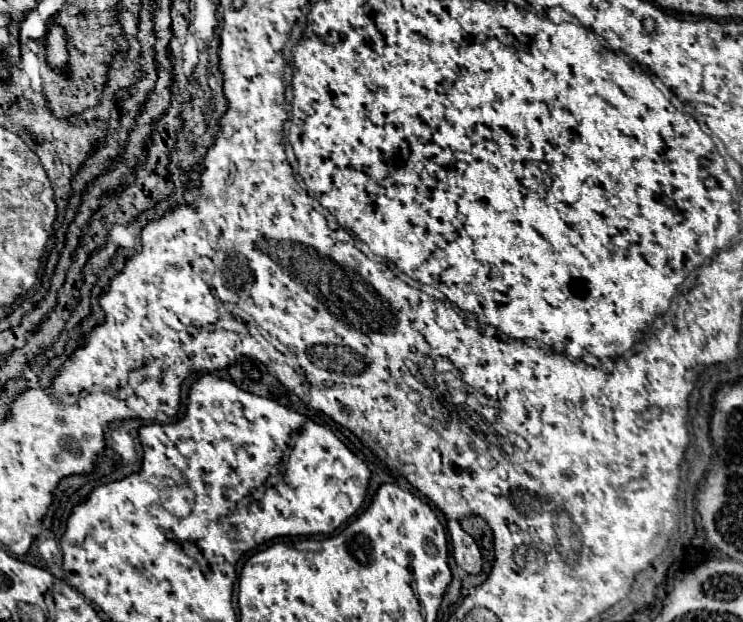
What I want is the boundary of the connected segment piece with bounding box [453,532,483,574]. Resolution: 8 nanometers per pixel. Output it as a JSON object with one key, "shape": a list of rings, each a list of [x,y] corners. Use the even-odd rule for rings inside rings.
{"shape":[[[465,532],[465,554],[453,554],[455,562],[467,572],[467,574],[479,574],[481,572],[481,552],[479,546],[475,544],[475,540]]]}

